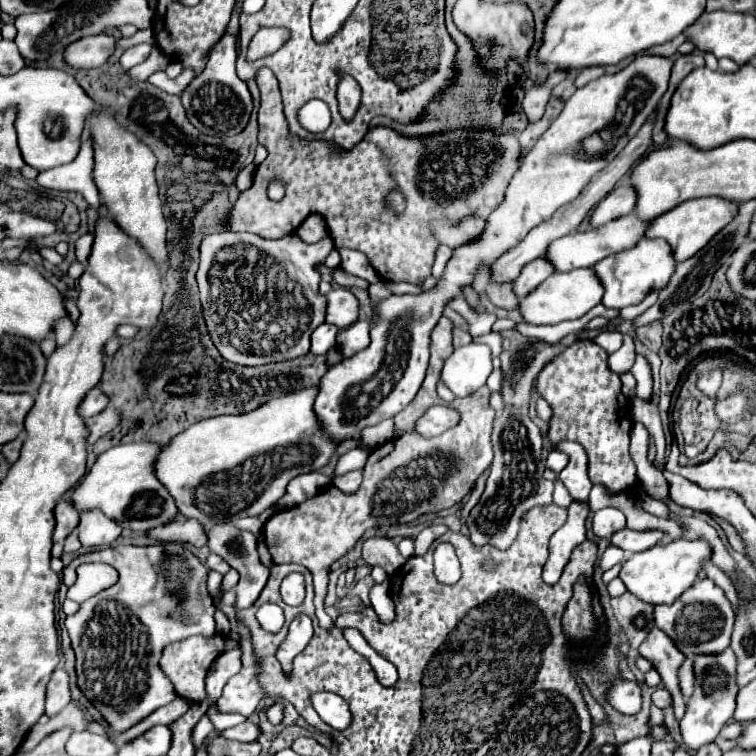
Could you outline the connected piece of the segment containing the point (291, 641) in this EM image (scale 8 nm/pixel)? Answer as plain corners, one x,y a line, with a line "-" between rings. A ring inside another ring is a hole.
306,615
297,616
290,624
286,639
278,648
276,657
282,660
285,675
290,675
292,661
308,645
314,633
311,619

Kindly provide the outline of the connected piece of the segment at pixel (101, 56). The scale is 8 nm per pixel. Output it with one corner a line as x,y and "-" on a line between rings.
108,33
82,37
64,51
64,63
74,69
92,69
106,63
114,51
114,37

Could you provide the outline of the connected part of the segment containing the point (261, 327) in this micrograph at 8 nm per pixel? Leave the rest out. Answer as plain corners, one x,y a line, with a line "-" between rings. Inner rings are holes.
248,232
204,235
196,281
206,329
218,353
226,361
246,367
306,355
310,351
310,335
324,323
326,311
326,299
310,287
308,275
320,275
316,267
326,261
332,249
334,243
330,237
308,245
298,235
276,240
-
268,256
275,261
268,261

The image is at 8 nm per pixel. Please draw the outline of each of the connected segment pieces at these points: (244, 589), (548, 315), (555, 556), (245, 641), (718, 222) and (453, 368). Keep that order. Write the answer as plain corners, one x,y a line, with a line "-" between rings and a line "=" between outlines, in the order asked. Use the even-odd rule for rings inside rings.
214,525
208,531
208,547
212,549
212,553
226,559
228,565
234,567
240,573
240,581
234,587
236,589
236,605
234,607
236,607
236,611
248,609
258,599
258,595
264,589
266,579
268,579
268,567
264,567
260,563
260,559
258,559
256,537
252,533
248,533
248,531
240,531
236,527
232,527
232,525
=
574,269
568,273
552,273
550,279
542,281
530,297
524,297
518,305
522,317
526,323
532,325
554,325
564,319
578,319
586,311
590,311
594,305
600,303
604,293
604,287
600,285
598,277
594,275
592,269
=
574,501
568,507
568,519
566,525
562,525
550,539
550,557
544,565
544,581
558,581
562,575
562,569
570,561
570,553
576,545
580,545
586,539
586,517
588,517
588,503
=
240,619
236,621
242,649
242,669
226,683
222,697
216,701
216,707
220,713
240,713
248,717
264,699
264,691
256,681
256,657
250,645
250,631
246,625
242,625
=
706,197
706,199
690,199
680,203
678,207
670,209
668,213
662,213
660,217
652,219
646,227
644,237
648,239
664,239
674,249
674,261
686,261
688,257
696,255
724,225
728,225
734,217
738,205
724,201
720,197
=
470,343
454,349
454,353
444,361
440,381
456,397
466,397
480,389
490,373
490,349
480,343

